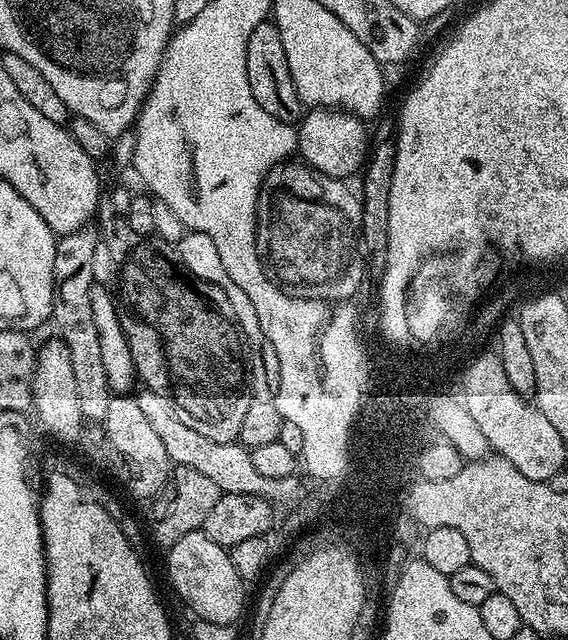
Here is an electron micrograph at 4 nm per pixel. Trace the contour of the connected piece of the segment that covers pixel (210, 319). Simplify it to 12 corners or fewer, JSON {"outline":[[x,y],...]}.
{"outline":[[162,253],[124,260],[118,300],[145,389],[210,442],[253,399],[219,284]]}

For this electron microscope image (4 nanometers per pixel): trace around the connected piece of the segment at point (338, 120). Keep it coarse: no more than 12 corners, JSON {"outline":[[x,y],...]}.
{"outline":[[313,108],[298,124],[303,163],[336,180],[361,171],[365,121]]}

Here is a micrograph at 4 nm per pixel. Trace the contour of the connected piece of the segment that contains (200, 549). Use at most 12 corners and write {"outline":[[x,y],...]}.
{"outline":[[203,531],[167,549],[168,576],[202,620],[237,623],[246,585]]}

